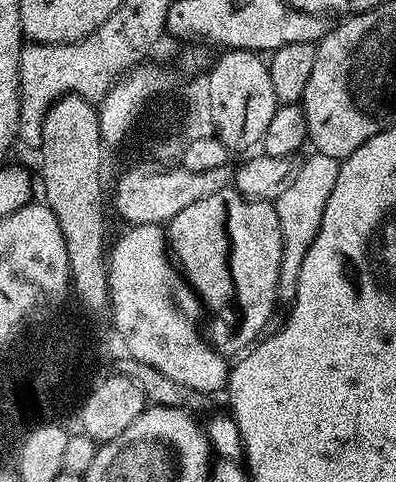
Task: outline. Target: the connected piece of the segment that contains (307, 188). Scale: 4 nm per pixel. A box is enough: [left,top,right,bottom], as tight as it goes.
[274,152,340,304]

